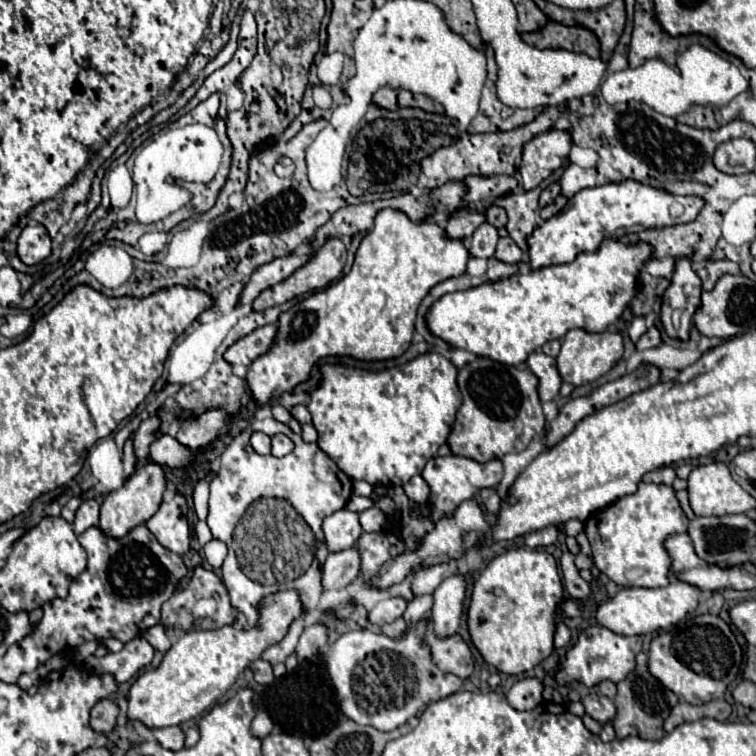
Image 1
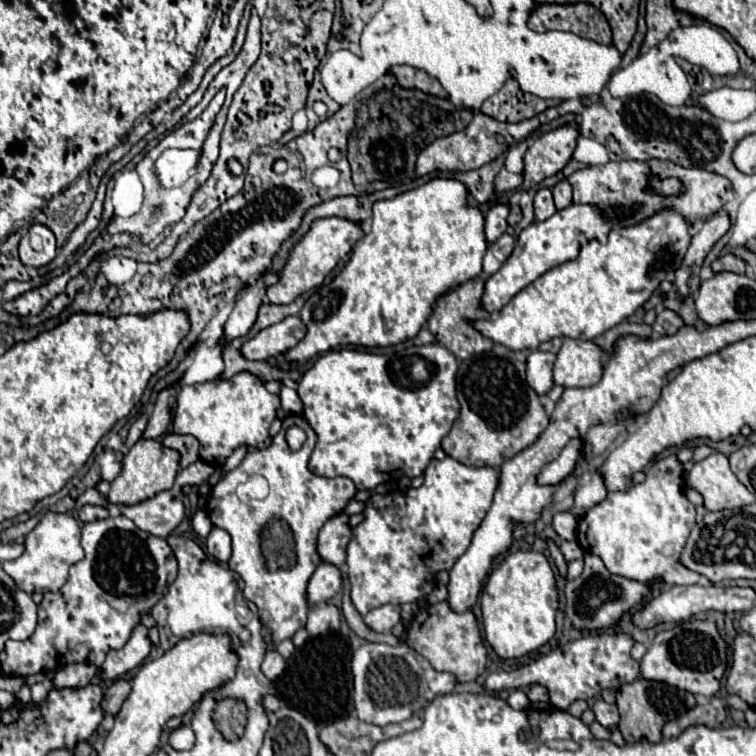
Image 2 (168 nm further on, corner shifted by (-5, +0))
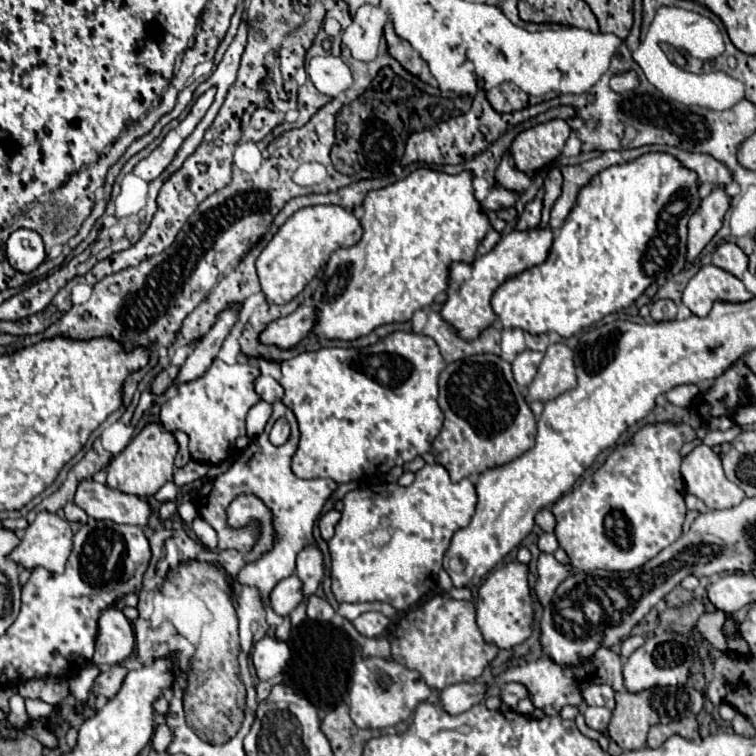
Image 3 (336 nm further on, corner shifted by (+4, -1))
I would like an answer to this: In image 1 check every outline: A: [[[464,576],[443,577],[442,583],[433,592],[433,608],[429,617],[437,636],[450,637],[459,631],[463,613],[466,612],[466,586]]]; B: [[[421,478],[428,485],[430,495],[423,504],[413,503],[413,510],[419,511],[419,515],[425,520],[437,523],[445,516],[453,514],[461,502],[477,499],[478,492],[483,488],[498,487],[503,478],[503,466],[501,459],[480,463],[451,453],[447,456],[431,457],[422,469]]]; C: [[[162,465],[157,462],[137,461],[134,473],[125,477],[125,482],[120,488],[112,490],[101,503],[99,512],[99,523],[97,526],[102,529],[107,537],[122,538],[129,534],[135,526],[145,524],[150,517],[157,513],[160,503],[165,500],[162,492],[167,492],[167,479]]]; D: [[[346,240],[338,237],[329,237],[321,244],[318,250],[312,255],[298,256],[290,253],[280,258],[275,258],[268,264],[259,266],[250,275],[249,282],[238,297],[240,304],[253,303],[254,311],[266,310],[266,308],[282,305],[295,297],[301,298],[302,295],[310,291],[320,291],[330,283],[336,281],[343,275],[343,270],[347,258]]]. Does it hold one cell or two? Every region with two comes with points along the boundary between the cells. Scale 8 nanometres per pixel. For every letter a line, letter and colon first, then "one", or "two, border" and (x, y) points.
A: one
B: one
C: one
D: two, border (311, 255), (301, 266), (284, 279), (270, 287), (266, 287), (253, 300), (253, 303)

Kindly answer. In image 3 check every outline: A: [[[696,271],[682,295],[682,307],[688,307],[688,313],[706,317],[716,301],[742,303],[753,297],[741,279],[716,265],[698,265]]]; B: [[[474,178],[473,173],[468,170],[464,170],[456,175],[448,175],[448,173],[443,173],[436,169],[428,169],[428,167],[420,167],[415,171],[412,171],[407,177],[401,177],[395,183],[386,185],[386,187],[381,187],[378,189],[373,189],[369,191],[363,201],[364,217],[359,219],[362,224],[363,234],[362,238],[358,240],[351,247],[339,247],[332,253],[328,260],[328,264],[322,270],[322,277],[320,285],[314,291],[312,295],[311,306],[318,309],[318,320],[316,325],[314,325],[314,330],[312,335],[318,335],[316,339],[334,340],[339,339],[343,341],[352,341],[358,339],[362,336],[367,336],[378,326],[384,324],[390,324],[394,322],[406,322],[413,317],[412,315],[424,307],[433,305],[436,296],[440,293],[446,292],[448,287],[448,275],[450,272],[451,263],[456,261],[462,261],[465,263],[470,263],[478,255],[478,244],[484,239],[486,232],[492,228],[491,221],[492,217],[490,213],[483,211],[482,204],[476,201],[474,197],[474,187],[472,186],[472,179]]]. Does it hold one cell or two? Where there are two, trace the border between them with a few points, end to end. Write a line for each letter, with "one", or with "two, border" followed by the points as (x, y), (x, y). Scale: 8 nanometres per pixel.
A: one
B: one

